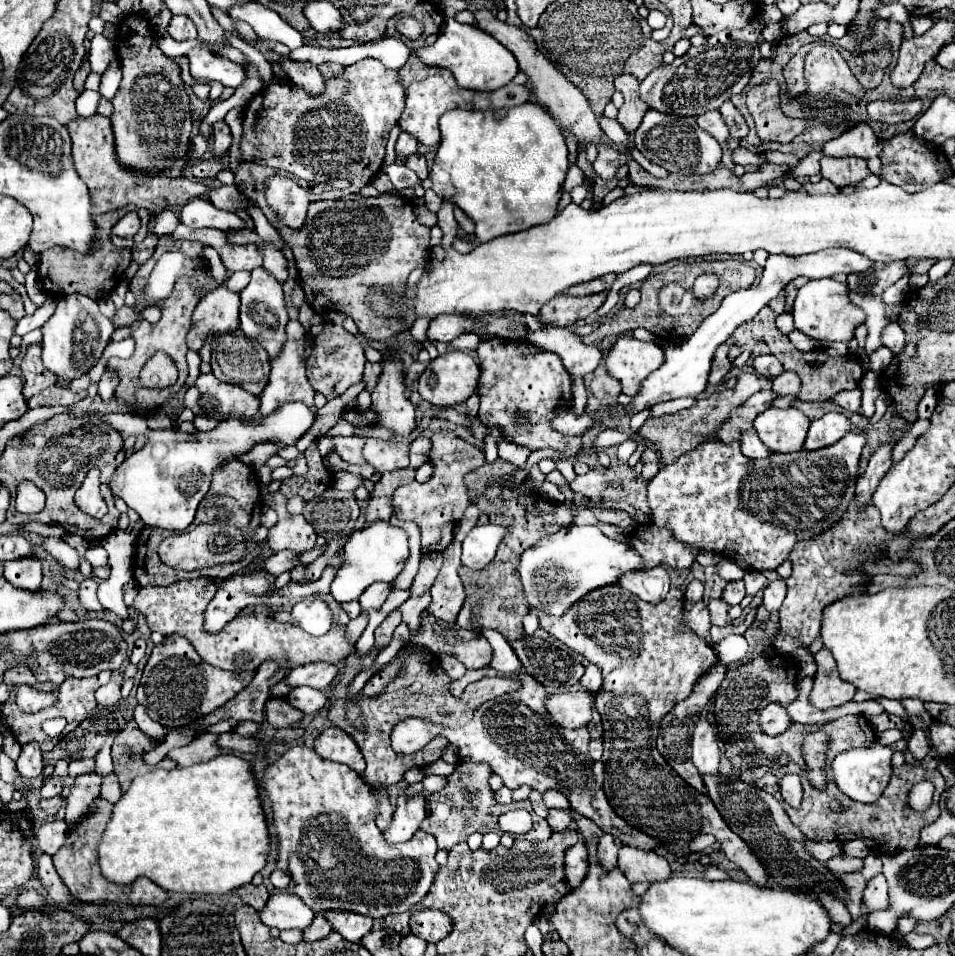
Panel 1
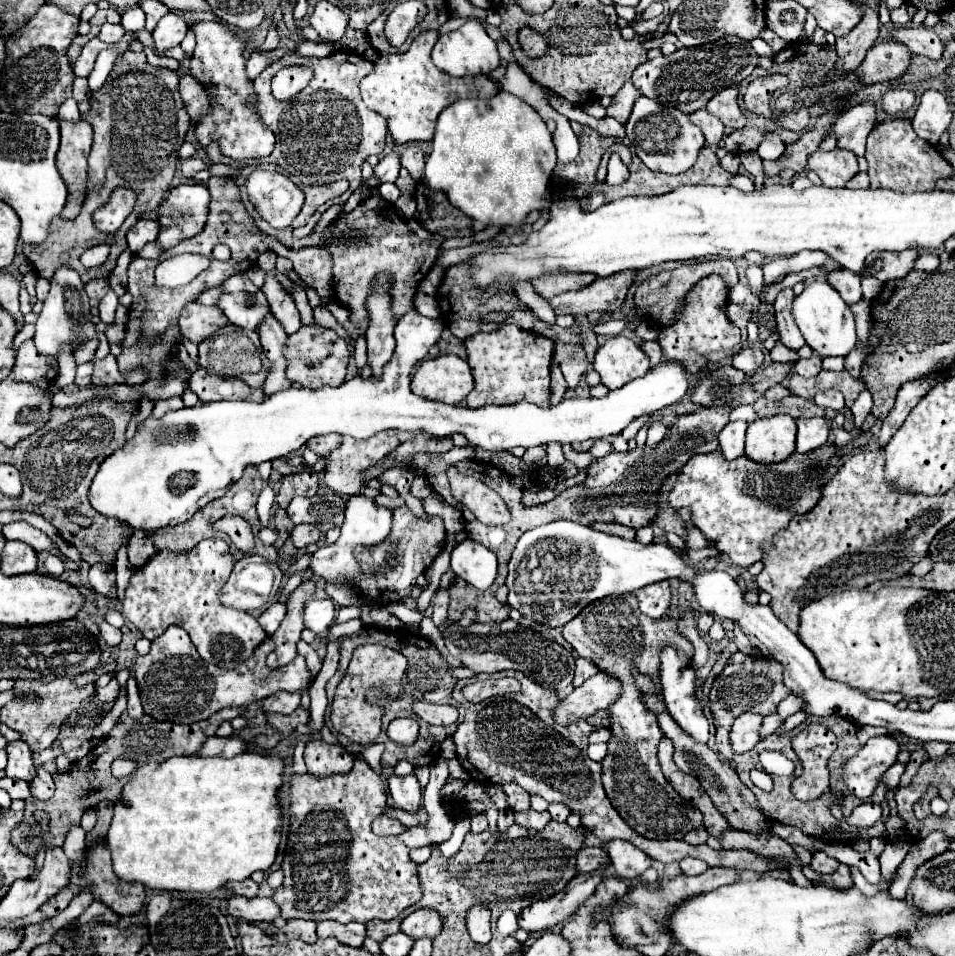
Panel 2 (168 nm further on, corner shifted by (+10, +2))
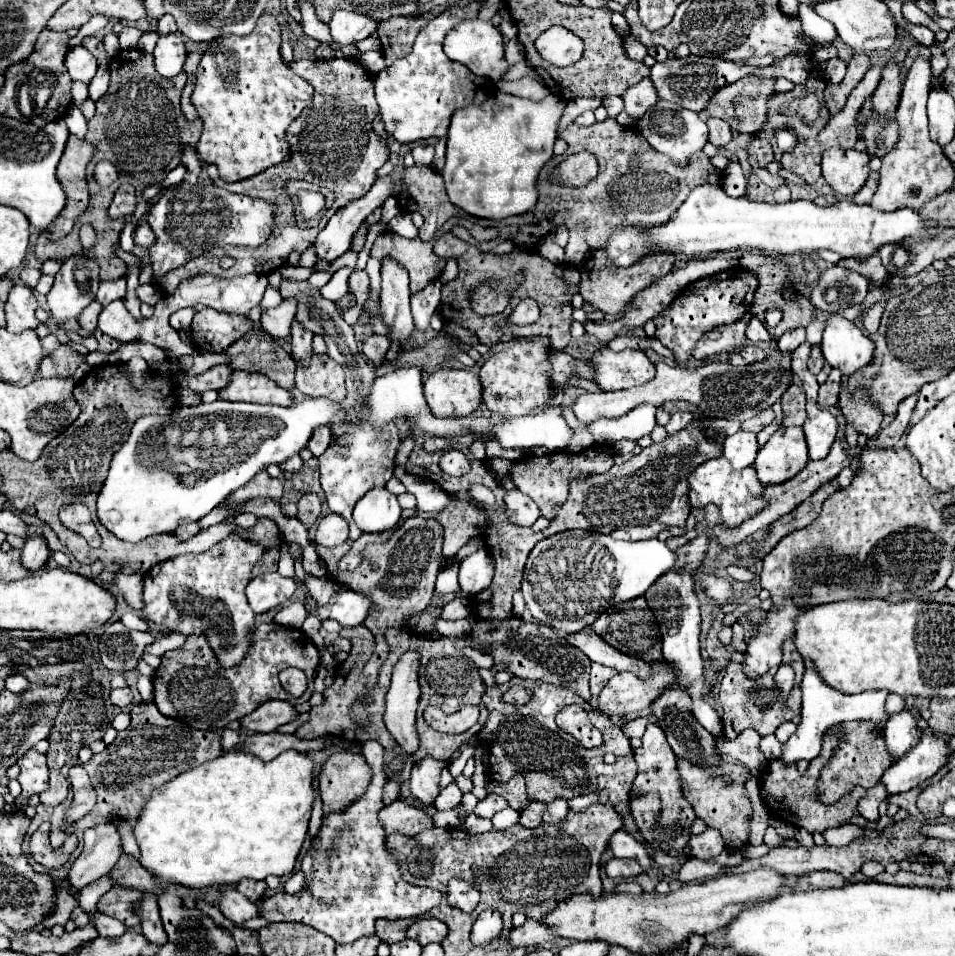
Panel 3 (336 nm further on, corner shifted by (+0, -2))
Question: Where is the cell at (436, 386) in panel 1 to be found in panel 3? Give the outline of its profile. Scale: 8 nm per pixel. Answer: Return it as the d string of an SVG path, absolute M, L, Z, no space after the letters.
M437 368L423 382L425 400L435 416L467 416L481 404L481 380L471 368Z

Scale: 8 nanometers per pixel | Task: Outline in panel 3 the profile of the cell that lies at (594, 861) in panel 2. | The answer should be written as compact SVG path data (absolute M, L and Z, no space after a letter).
M611 858L607 864L603 864L603 870L607 872L609 878L631 878L641 874L641 868L635 860L619 860L619 858Z

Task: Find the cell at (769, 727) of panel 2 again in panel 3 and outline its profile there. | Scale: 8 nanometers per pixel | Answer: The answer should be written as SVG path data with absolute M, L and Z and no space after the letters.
M775 734L763 736L763 738L761 738L761 744L759 744L759 748L761 748L763 754L765 754L765 758L769 758L769 760L779 758L779 754L781 754L781 746L783 746L783 744L777 740Z

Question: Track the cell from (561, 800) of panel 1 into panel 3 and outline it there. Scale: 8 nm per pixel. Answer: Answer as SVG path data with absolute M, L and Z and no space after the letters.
M531 802L523 812L521 812L521 824L527 828L537 828L541 824L541 814L545 812L547 804L543 802Z

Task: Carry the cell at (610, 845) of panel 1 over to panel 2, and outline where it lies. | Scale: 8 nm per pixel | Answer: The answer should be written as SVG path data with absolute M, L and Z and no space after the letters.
M603 870L591 874L579 874L575 880L569 882L565 892L559 892L547 900L539 900L527 906L519 914L519 928L529 934L535 934L551 930L557 924L563 924L595 892L597 884L603 880L601 874Z

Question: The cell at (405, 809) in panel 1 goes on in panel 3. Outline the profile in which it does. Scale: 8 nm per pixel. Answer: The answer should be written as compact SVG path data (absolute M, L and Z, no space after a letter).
M423 758L423 760L415 762L415 766L411 770L411 778L409 778L409 790L415 800L419 800L425 806L433 804L433 800L439 794L437 784L439 784L439 774L441 774L443 766L445 766L445 762L433 760L433 758Z

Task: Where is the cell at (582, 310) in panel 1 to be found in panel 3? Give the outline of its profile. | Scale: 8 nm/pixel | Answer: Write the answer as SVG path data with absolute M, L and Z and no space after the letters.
M599 252L581 266L579 292L581 292L583 300L587 304L591 304L595 310L601 310L605 314L619 314L631 304L635 294L649 288L653 282L657 282L659 278L663 278L671 272L675 256L667 256L667 254L649 256L649 258L643 258L641 262L637 262L635 266L629 266L629 268L611 268L609 262L605 262L605 260L607 258Z

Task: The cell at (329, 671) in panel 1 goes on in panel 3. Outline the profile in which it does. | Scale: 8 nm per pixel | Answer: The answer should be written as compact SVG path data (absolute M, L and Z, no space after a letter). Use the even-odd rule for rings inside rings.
M257 624L253 632L253 644L245 660L235 668L221 668L215 654L211 652L203 636L187 636L181 648L165 652L159 668L153 676L155 686L155 706L163 716L189 722L197 730L223 730L233 720L241 720L251 714L263 702L287 700L291 704L303 704L313 694L313 678L319 666L319 650L315 644L295 628L271 624ZM287 666L297 666L307 676L307 690L303 696L295 698L283 690L277 674Z

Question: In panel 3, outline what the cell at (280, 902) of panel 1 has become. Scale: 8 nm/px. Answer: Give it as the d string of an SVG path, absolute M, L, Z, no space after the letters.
M227 890L221 896L221 906L219 910L223 912L225 918L229 918L235 924L245 924L251 918L259 916L259 906L249 902L243 894L239 894L237 890Z

